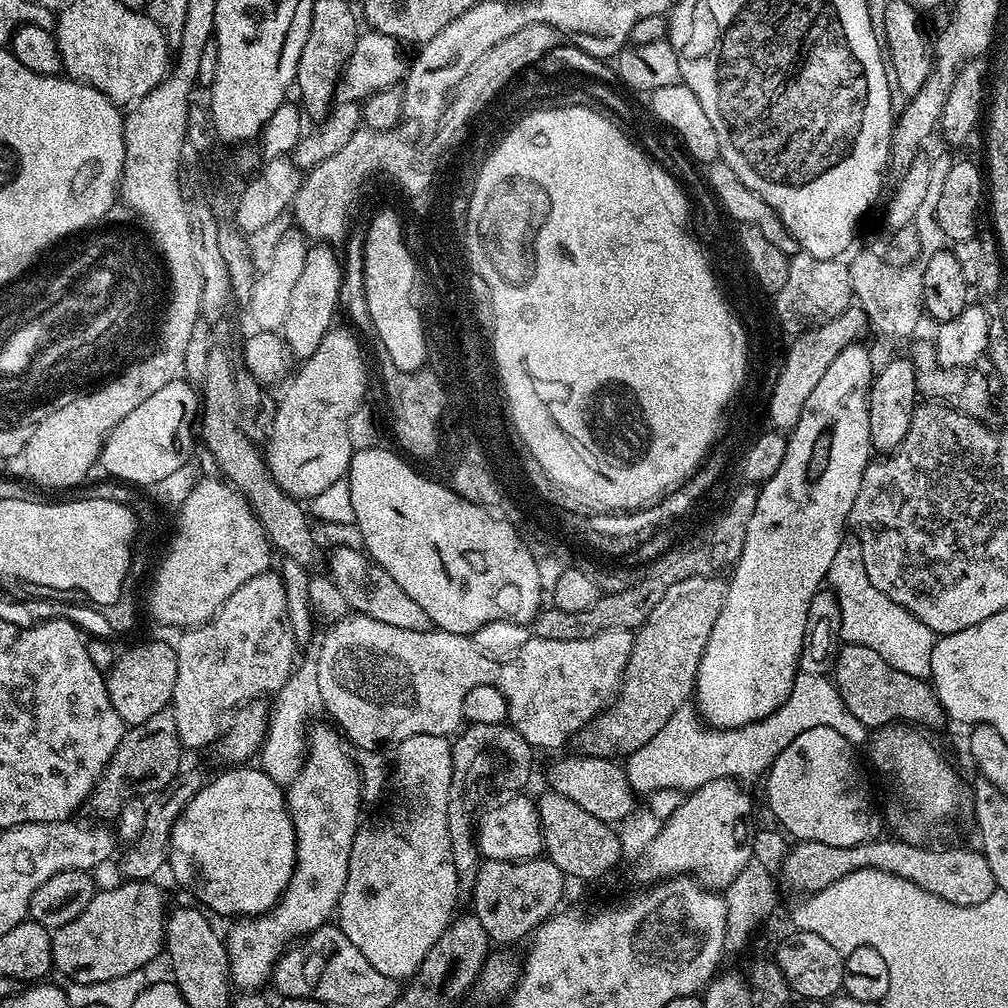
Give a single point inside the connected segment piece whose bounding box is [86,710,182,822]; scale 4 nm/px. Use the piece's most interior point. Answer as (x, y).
(147, 759)

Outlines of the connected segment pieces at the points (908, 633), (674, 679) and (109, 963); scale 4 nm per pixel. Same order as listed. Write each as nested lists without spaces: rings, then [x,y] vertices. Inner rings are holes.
[[[845,535],[838,546],[826,577],[829,589],[839,603],[840,636],[845,643],[866,646],[882,655],[884,661],[911,677],[929,679],[932,673],[933,646],[936,634],[902,606],[882,594],[866,577],[862,566],[861,546],[854,535]]]
[[[716,574],[688,576],[684,580],[675,580],[673,584],[660,594],[660,600],[650,610],[647,620],[635,633],[630,658],[626,662],[626,670],[622,674],[619,691],[615,700],[604,711],[599,712],[581,732],[574,737],[575,751],[581,756],[602,756],[605,758],[627,758],[631,752],[646,746],[666,722],[670,722],[670,714],[693,699],[696,690],[696,675],[702,662],[702,654],[706,650],[706,642],[710,642],[710,634],[714,630],[714,622],[718,614],[722,614],[724,599],[728,593],[728,584],[720,581]]]
[[[146,880],[120,882],[117,888],[97,891],[95,898],[66,926],[52,932],[52,967],[77,984],[98,984],[147,969],[148,963],[166,948],[166,907],[159,883]]]

